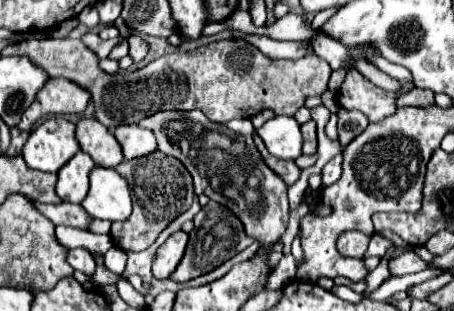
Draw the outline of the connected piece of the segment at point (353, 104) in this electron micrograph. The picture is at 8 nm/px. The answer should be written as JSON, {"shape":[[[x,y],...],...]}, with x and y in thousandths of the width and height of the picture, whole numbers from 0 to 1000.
{"shape":[[[769,228],[764,254],[756,260],[747,299],[742,299],[742,331],[756,350],[769,357],[795,357],[817,395],[839,389],[857,370],[866,370],[870,344],[870,318],[883,299],[905,293],[910,273],[901,267],[883,267],[883,293],[879,299],[852,299],[835,280],[826,280],[817,260],[808,260],[791,228]]]}

